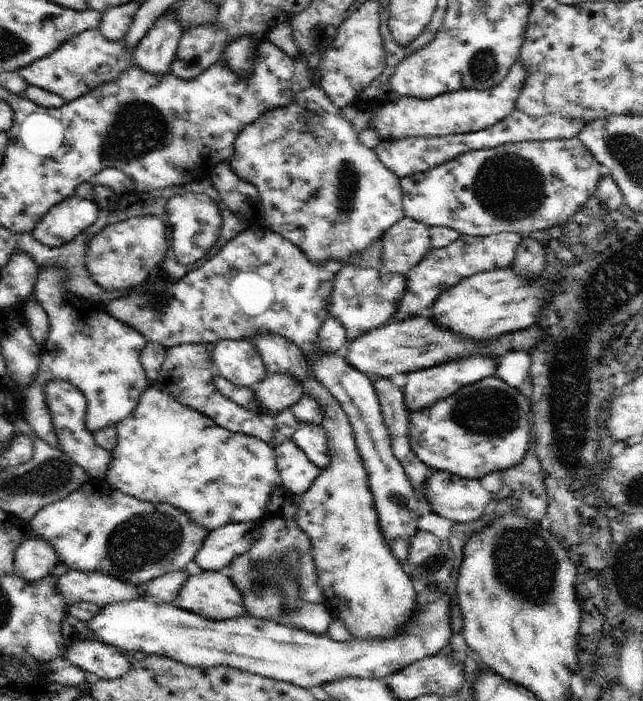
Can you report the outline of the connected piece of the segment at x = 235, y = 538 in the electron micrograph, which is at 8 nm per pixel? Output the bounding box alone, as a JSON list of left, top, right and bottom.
[193,523,255,571]

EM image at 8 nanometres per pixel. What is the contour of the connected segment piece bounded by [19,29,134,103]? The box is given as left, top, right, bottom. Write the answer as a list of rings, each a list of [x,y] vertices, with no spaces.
[[[87,29],[85,32],[66,40],[56,51],[49,56],[36,60],[33,64],[22,68],[19,71],[20,77],[28,84],[39,87],[47,92],[60,96],[66,103],[74,101],[93,89],[104,85],[106,82],[115,80],[121,73],[130,69],[134,64],[131,60],[133,50],[124,47],[123,40],[107,40],[98,29]]]

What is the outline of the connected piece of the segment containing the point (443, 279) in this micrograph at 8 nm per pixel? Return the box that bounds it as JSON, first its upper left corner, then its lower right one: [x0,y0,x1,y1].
[390,233,524,321]

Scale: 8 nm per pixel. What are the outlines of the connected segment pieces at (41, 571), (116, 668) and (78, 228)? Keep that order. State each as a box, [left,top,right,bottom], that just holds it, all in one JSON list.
[[13,538,59,582],[62,639,131,679],[31,194,100,249]]

